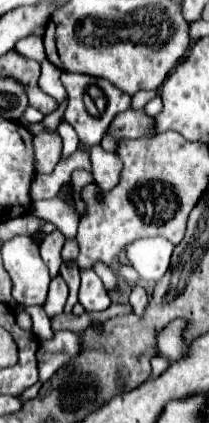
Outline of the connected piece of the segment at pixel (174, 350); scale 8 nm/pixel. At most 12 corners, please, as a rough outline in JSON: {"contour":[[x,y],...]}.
{"contour":[[177,318],[155,336],[157,356],[169,364],[189,352],[187,320]]}

